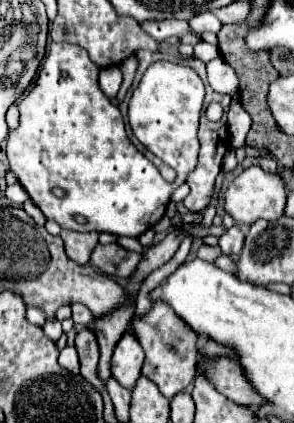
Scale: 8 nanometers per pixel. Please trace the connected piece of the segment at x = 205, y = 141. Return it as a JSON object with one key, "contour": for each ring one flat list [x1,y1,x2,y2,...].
{"contour":[[203,112,199,124,199,142,201,142,201,150,199,150,197,168,187,176,187,184,191,192,183,200,189,212,199,212,209,204,215,178,221,172,223,154,229,144,225,118,221,118,219,122,211,122]]}

